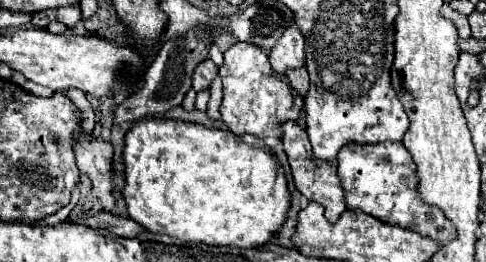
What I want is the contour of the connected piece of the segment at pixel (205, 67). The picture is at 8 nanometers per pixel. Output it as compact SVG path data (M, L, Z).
M205 59L205 61L197 63L197 67L195 67L195 71L193 71L193 89L195 89L195 91L207 89L209 83L213 81L213 75L217 75L217 67L213 65L213 61Z

